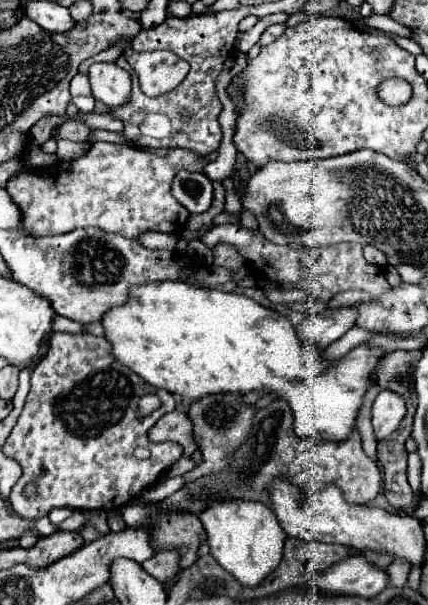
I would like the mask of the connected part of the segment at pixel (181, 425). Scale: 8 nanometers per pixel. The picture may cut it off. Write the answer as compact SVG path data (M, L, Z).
M177 410L169 412L155 424L155 428L151 430L151 440L177 442L183 446L185 456L191 456L197 450L197 444L193 440L193 422L185 412L177 412Z

